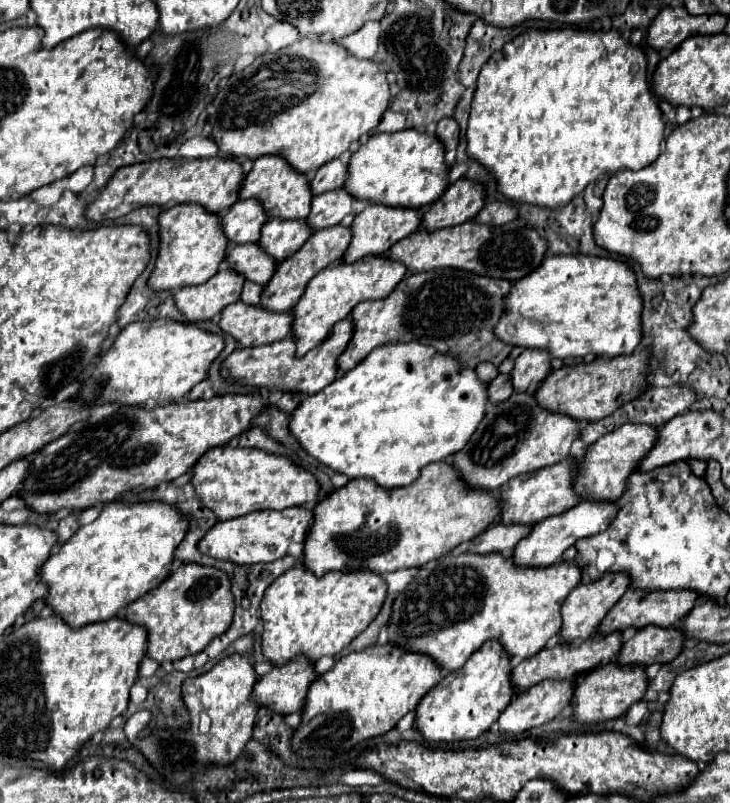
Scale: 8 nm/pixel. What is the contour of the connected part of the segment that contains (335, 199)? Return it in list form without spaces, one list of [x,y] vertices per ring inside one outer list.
[[[343,189],[329,191],[323,195],[315,195],[311,203],[311,211],[305,219],[305,223],[313,229],[327,229],[337,225],[345,215],[351,213],[351,195]]]

